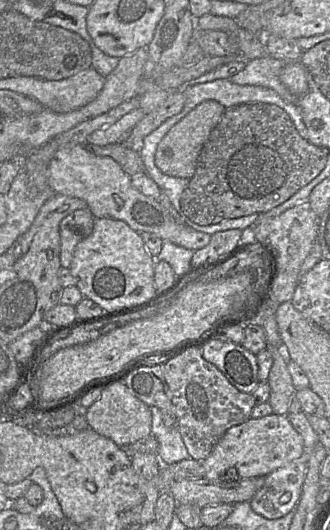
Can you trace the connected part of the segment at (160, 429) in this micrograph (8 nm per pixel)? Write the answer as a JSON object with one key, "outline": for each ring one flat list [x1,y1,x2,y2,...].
{"outline":[[150,407,152,414,151,434,159,443,158,457,162,465,171,465,185,459,192,459,183,442,178,427,168,428,158,407]]}

